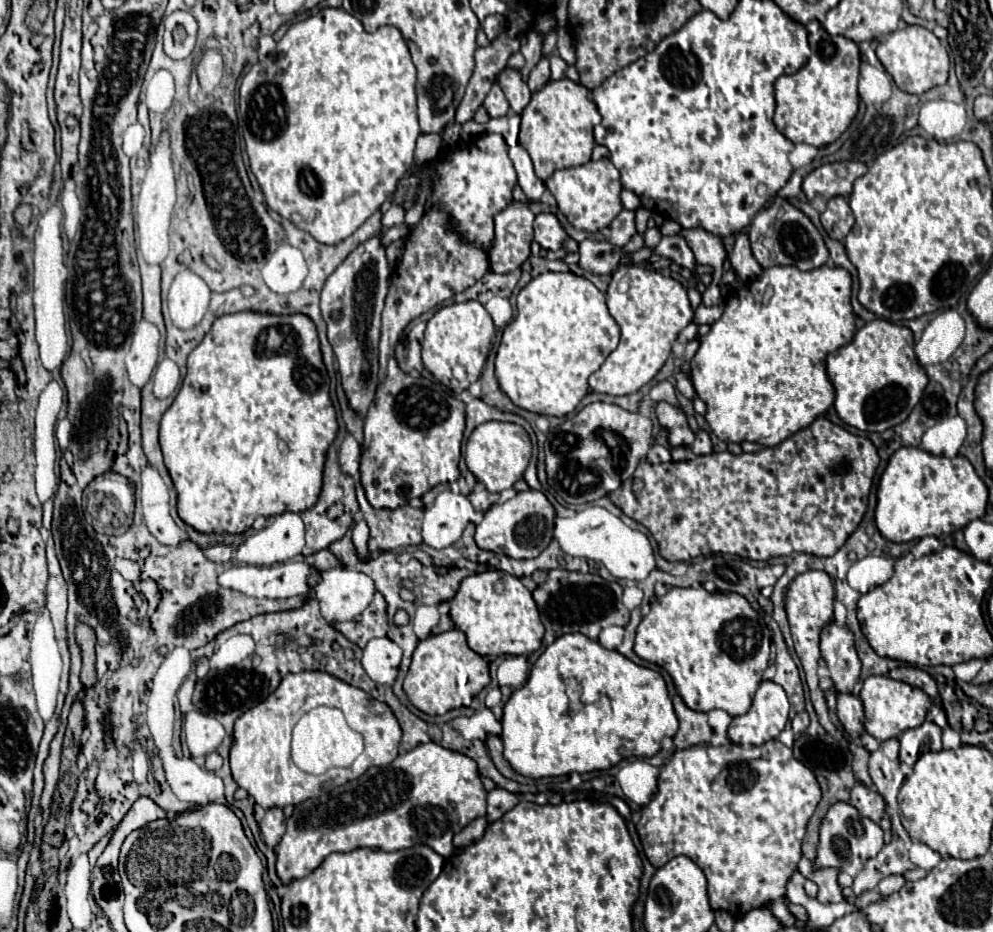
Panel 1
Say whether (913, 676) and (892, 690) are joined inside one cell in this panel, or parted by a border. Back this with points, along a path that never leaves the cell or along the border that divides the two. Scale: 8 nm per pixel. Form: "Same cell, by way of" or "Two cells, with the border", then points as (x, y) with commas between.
Two cells, with the border (888, 676), (897, 681), (903, 681), (907, 685), (922, 689), (929, 696), (932, 703)

